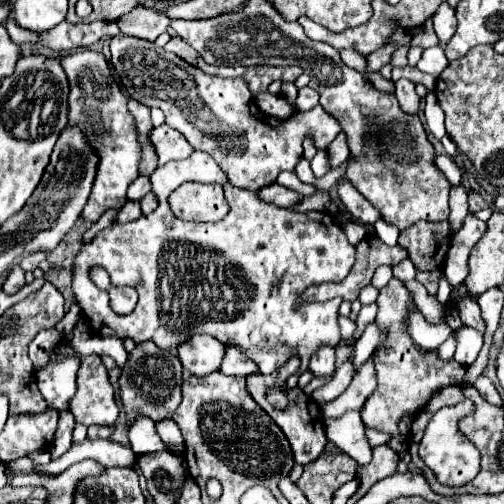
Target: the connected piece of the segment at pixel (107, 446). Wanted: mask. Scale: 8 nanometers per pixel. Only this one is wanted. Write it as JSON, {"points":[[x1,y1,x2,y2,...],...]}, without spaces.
{"points":[[85,440,83,444,73,444,57,460,51,460,46,465,35,465,35,470,59,474,67,466,81,462,85,458,93,458,107,468,111,468,111,466,133,466,135,452,127,446,123,446,119,442,111,442,111,440]]}

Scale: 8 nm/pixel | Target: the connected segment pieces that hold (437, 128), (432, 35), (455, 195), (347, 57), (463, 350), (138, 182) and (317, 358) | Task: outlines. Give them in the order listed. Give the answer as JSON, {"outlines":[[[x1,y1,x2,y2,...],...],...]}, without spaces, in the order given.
{"outlines":[[[434,91,429,92,428,96,425,97,426,105,424,114,429,131,437,138,443,138,446,133,445,128,445,115,440,105,438,104,437,96]],[[429,18,423,25,425,33,418,34,412,38,411,46,421,46,426,49,439,44,439,40,433,28,432,18]],[[461,184,451,186,449,206,451,206,451,214,449,214,451,230,457,232,461,228,461,224,463,224,463,218,469,214,469,210,467,210,467,190]],[[341,50,343,54,343,62,355,70,359,70,361,74,365,72,365,56,359,54,357,50]],[[461,326,457,330,457,352,455,352,455,360,463,366,469,366,471,360,477,358,479,350,483,346,483,336,469,328,469,326]],[[138,176,138,178,129,186,127,198,129,200,140,201,146,194,152,190,151,182,147,176]],[[331,346,319,348,319,352,315,352,315,356,311,358,309,370,315,376,331,376,335,370,335,350]]]}

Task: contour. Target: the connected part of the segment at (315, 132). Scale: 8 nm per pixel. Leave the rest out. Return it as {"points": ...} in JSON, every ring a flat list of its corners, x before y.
{"points":[[117,34,109,44,111,64,127,94,149,108,161,108,165,112,165,122,179,130,195,150,211,154,227,174,227,180,239,188,259,190,261,186,275,182,279,172,295,170,307,134,315,136,315,146,321,150,341,132,339,122,319,104,309,111,299,112,293,120,281,122,259,112,247,82,241,78,203,74,179,56,135,36]]}

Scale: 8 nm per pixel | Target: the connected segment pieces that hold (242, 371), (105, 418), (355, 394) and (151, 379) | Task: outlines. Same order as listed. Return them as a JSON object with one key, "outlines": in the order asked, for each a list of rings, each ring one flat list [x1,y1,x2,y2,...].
{"outlines":[[[225,346,221,372,231,374,231,376,249,376,249,374,257,372,257,366,253,360,243,356,235,346]],[[61,342,57,346,57,352,61,356,75,356,79,358,81,366,79,366,79,372,77,372,77,392,75,396,71,398,71,406,69,406,69,412,75,416,75,422,77,424,85,424,85,426,91,426,91,424,99,424,99,426,113,426,113,422,117,420,117,414,119,414,119,408,115,404,115,396,113,396,113,386,109,384,109,378,107,378,107,370,101,362,101,358,97,354,91,354,91,356,83,356,83,354,77,354,75,348,69,344,69,342]],[[369,358,365,364,361,364,349,388,337,400,323,404,321,410,325,416,335,416,335,418,347,410,361,410,369,394,375,390,375,386,377,386,375,364,371,364,371,358]],[[153,340,135,344,135,350,129,352,119,378,119,396,127,414,125,426,131,428,139,416,153,416,153,422,161,422,171,416,181,402,181,372,181,360,171,350,159,348]]]}

